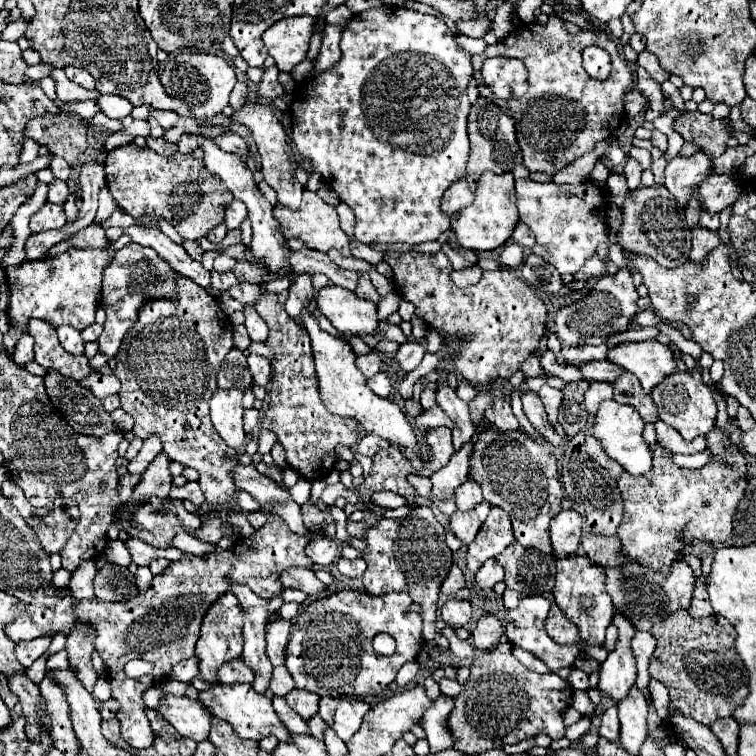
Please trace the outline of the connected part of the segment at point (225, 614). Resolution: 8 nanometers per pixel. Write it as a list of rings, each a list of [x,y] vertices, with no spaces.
[[[227,592],[209,608],[209,612],[203,620],[203,626],[201,626],[199,642],[195,646],[195,654],[201,658],[199,670],[207,682],[215,684],[217,668],[241,654],[241,642],[243,642],[241,630],[243,630],[243,610],[239,606],[239,600],[231,592]]]

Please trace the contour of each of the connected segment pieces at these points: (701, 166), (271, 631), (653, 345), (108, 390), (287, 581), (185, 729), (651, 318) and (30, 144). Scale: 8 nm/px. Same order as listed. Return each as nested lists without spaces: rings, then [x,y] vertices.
[[[695,152],[689,158],[673,158],[665,168],[665,188],[687,208],[693,190],[701,186],[709,174],[713,174],[713,162],[703,152]]]
[[[283,618],[273,620],[267,626],[267,658],[273,664],[273,668],[285,664],[285,646],[289,638],[289,628],[291,624]]]
[[[657,340],[623,342],[607,352],[607,360],[635,374],[645,392],[651,392],[665,376],[677,370],[669,346]]]
[[[91,374],[81,380],[81,386],[89,388],[97,398],[119,394],[121,382],[113,374]]]
[[[289,568],[287,572],[283,572],[281,580],[283,580],[285,588],[301,590],[309,596],[317,596],[323,590],[327,590],[327,584],[323,584],[311,568]]]
[[[167,694],[161,698],[157,712],[185,738],[193,738],[201,742],[209,738],[209,722],[211,714],[197,700],[189,700],[187,696]]]
[[[651,308],[637,312],[635,318],[633,318],[633,322],[639,324],[639,326],[657,326],[657,324],[667,324],[667,322],[661,320],[661,318],[651,310]]]
[[[27,138],[25,140],[25,144],[23,144],[23,150],[21,150],[21,162],[31,162],[31,160],[35,160],[39,154],[39,144],[35,142],[35,140],[31,140],[31,138]]]

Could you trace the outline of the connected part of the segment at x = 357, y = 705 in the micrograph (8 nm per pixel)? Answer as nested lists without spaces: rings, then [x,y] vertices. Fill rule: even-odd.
[[[341,700],[333,718],[333,730],[339,734],[341,740],[349,742],[351,736],[361,728],[363,716],[369,712],[369,704],[361,700]]]

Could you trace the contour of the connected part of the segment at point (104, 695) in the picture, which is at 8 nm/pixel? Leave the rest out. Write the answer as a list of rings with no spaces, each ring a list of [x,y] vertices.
[[[99,676],[97,684],[95,684],[95,690],[93,690],[93,696],[95,696],[95,700],[99,700],[99,702],[105,702],[105,700],[111,696],[111,684],[109,684],[107,678]]]

